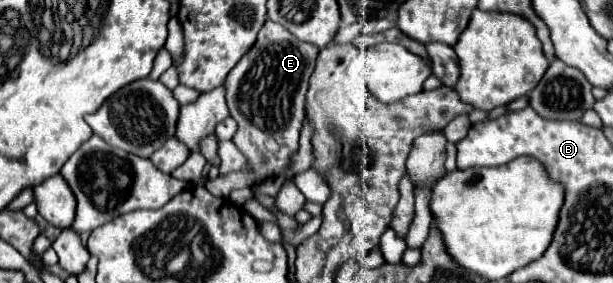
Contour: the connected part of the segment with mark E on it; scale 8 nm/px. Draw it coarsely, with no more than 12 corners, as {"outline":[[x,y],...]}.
{"outline":[[265,22],[221,84],[247,168],[215,196],[283,176],[321,50]]}

